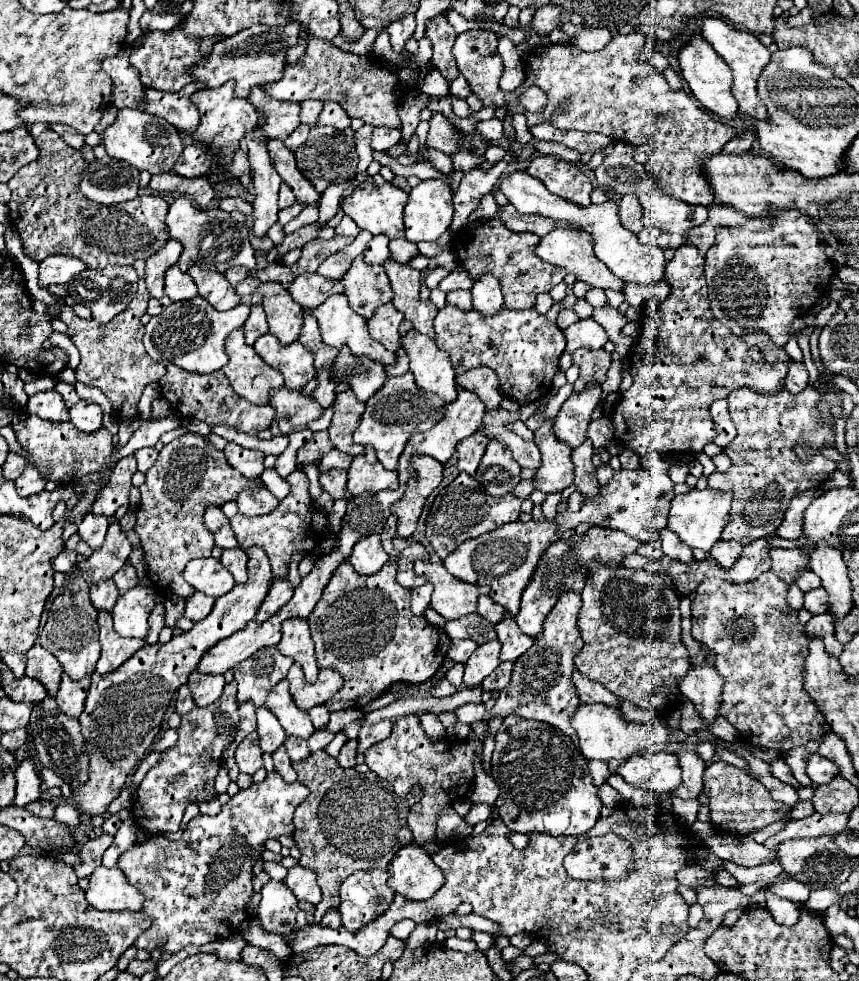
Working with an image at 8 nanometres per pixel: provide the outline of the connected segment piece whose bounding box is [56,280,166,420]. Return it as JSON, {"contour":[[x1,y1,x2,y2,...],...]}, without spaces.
{"contour":[[140,280,136,296,130,300,126,310,122,310,112,322,108,324,98,324,92,320,78,318,72,308,64,302,64,298,58,298,58,308,60,314,58,318,68,326,68,336,72,338,74,346,80,350,80,366,76,368,76,380,84,382,86,386,96,386,100,388,108,400,112,402,114,412,126,420,126,418,136,418,138,416,138,400,148,382,158,382,160,376,164,376,166,366,154,362,142,344,142,334,144,326,140,322,142,312,146,312,146,302,150,294,146,290,146,284]]}

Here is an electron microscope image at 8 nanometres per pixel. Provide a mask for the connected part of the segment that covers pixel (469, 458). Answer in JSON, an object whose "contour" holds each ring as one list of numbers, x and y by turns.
{"contour":[[474,432,472,436,468,436,466,440,462,440,456,448,456,454,458,454,458,462,456,462,456,468,460,472,466,472,470,476,474,476,480,460,482,460,482,454,488,446,488,440,484,440,484,436,480,436,480,432]]}

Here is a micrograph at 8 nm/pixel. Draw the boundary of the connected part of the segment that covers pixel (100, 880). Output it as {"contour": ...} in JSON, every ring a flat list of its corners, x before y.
{"contour":[[98,866,86,890,86,900,96,910,140,910,140,896,138,888,134,888,128,878,120,872,120,868,106,868]]}

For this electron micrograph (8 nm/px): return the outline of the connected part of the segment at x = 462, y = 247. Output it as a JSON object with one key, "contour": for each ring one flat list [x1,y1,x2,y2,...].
{"contour":[[484,220,474,226,466,226,454,238,454,250,462,268,470,274,472,280,480,280,484,274,492,274,494,278,498,278,504,294,504,304,508,310,526,310,534,306,536,294,548,292,566,276,564,268,550,266,534,254,536,240,536,234,512,232,504,228,500,220]]}

